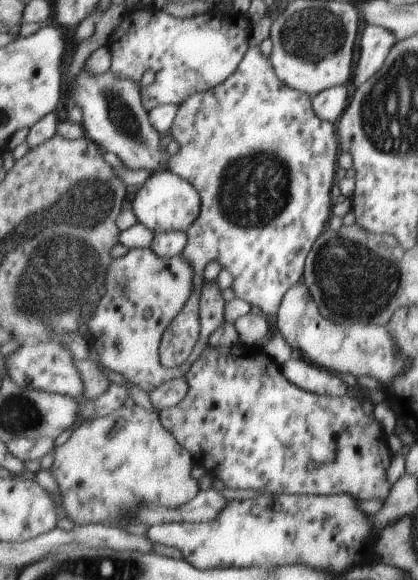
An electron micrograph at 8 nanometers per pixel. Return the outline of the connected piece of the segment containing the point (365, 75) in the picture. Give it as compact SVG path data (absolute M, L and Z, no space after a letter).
M366 24L360 40L359 66L352 89L366 82L383 68L398 38L386 27Z

